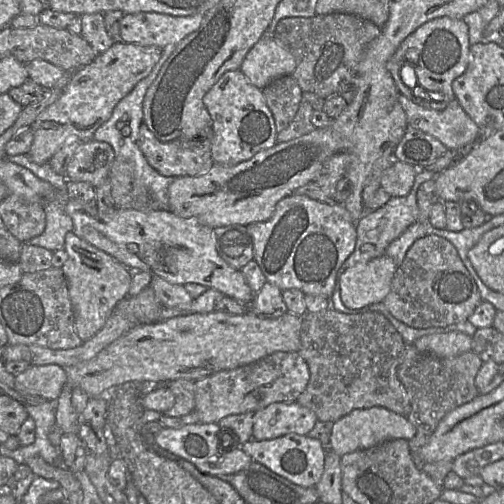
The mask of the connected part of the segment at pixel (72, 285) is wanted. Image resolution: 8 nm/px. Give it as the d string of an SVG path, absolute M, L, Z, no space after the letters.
M73 232L66 234L64 250L68 259L61 269L68 283L75 331L85 342L104 327L118 302L128 295L133 272Z

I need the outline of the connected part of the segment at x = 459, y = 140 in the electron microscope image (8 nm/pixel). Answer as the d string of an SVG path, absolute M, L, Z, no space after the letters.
M400 93L398 100L406 114L407 126L433 136L447 149L477 142L483 136L482 130L456 99L442 111L425 109Z

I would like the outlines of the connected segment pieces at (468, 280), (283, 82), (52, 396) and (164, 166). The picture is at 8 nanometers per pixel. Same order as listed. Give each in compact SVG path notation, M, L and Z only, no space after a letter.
M431 234L417 239L408 249L383 302L397 320L416 329L426 329L468 320L482 298L455 246L446 238Z
M287 75L274 79L262 89L262 92L279 133L294 119L303 101L303 91L293 76Z
M59 365L30 366L14 379L15 389L21 394L39 396L56 402L67 382L65 370Z
M142 123L137 145L149 165L165 177L202 176L214 164L206 137L161 142Z

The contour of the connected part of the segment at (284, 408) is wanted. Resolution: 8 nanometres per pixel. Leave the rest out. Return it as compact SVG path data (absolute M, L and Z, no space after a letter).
M297 401L271 403L254 412L252 437L269 440L289 433L307 435L317 420L312 410Z

